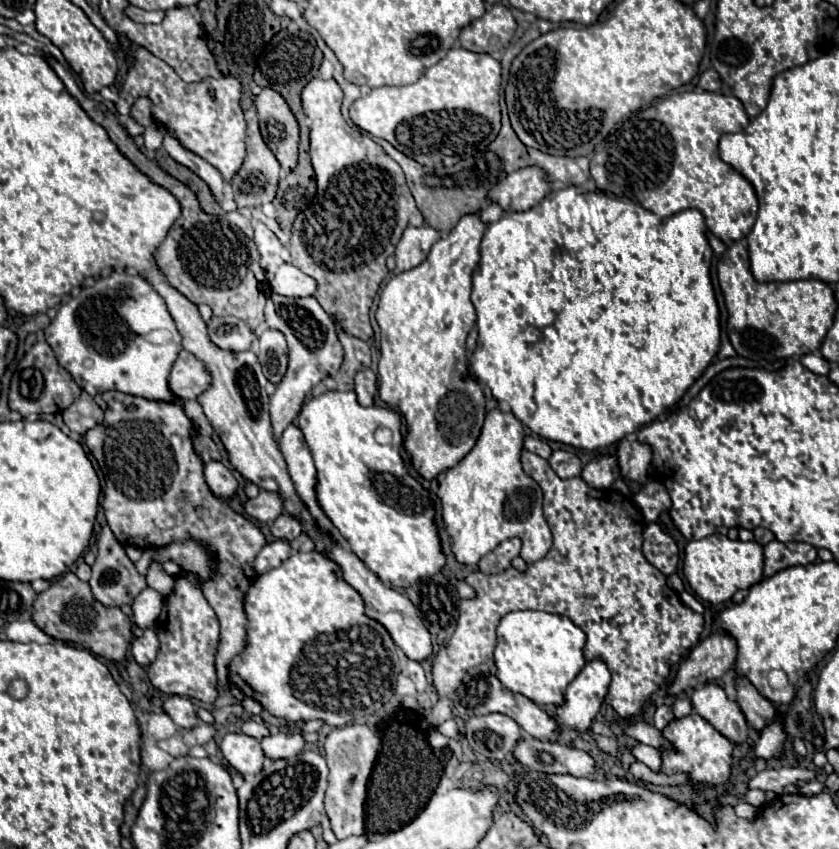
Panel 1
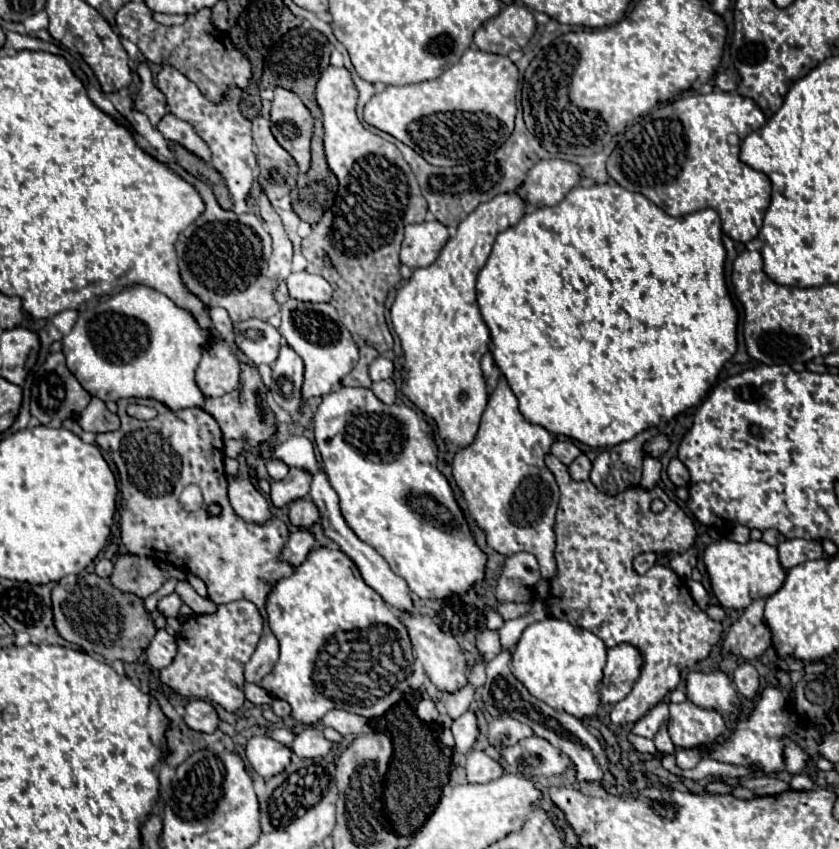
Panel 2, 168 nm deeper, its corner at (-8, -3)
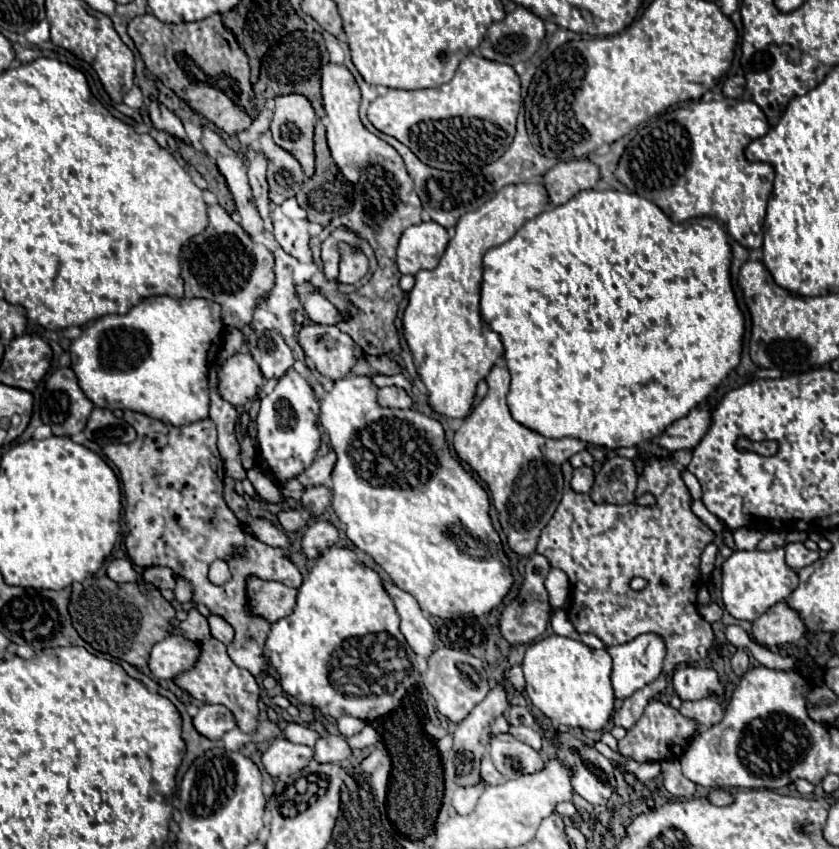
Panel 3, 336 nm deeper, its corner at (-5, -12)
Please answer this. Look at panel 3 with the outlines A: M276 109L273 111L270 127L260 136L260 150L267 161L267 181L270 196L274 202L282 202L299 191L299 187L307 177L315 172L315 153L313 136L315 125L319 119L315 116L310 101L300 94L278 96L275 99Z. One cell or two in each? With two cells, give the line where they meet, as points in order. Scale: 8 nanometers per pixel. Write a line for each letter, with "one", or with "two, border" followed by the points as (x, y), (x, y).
A: two, border (270, 130), (273, 141), (285, 149), (297, 161), (306, 177)

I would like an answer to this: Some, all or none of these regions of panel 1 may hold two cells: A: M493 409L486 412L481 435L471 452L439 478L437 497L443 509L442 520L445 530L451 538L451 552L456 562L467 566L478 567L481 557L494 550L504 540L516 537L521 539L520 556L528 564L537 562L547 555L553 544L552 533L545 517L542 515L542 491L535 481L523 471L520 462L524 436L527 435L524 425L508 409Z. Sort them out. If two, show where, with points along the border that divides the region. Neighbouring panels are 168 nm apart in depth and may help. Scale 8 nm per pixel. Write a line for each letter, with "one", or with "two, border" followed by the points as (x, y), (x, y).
A: one

